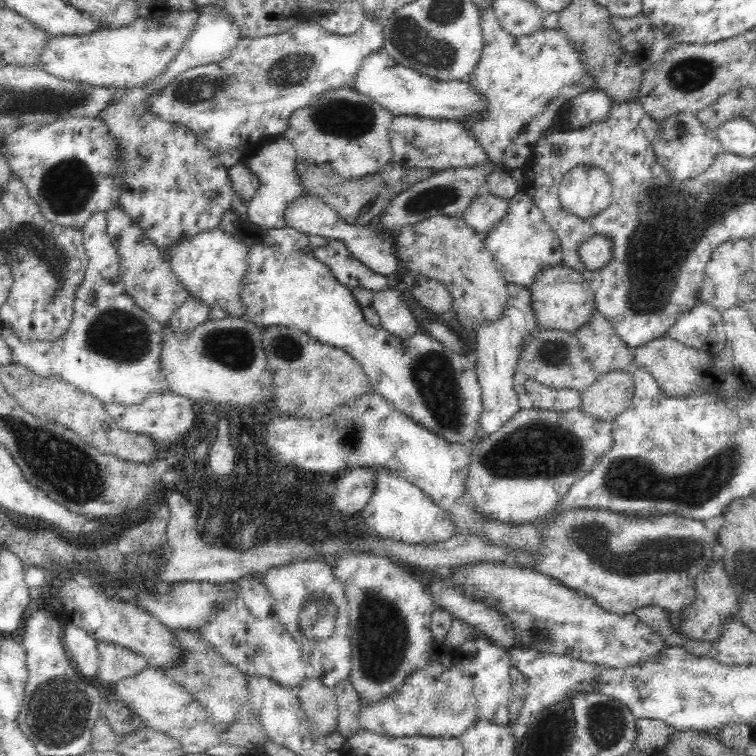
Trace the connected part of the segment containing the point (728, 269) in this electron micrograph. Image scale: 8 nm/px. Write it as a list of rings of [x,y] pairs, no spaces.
[[[748,239],[724,242],[714,249],[706,265],[702,286],[699,288],[700,303],[710,305],[721,313],[738,304],[737,290],[749,277],[751,260],[750,240]]]

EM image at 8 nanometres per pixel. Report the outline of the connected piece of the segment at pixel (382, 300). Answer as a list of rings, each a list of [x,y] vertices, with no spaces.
[[[375,293],[370,305],[380,316],[379,326],[386,329],[397,340],[405,341],[420,330],[413,312],[402,295]]]

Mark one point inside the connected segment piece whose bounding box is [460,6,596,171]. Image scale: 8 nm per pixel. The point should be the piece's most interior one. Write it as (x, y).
(525, 80)

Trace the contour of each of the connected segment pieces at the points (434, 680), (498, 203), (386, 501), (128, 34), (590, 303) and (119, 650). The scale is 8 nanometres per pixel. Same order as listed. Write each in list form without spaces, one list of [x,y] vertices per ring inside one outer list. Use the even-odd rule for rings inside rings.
[[[435,661],[418,672],[410,673],[389,698],[361,703],[359,711],[361,730],[396,738],[460,738],[479,719],[473,684],[463,667],[455,663],[450,668]]]
[[[483,190],[472,199],[462,217],[477,234],[486,238],[496,222],[505,217],[508,205],[507,199],[494,196]]]
[[[382,466],[366,467],[376,475],[376,488],[359,514],[372,534],[403,544],[422,545],[438,544],[456,534],[450,513],[424,495],[420,487]]]
[[[199,11],[178,12],[165,16],[162,20],[156,18],[138,17],[122,28],[98,29],[90,34],[52,37],[46,41],[40,53],[42,68],[58,78],[67,81],[78,81],[100,87],[114,87],[120,91],[134,87],[143,87],[159,77],[166,65],[178,54],[183,42],[190,34]]]
[[[546,265],[529,286],[531,307],[540,327],[575,333],[596,311],[594,293],[588,281],[574,269]]]
[[[100,640],[96,641],[96,647],[99,653],[97,678],[107,687],[123,678],[136,676],[147,667],[147,661],[128,648]]]

